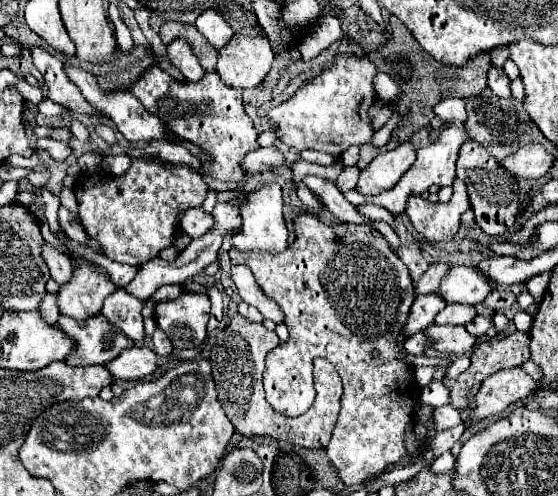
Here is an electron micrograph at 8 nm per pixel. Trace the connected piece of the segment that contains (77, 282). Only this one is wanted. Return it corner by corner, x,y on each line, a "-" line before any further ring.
74,257
70,259
74,263
74,273
72,281
58,293
58,307
64,315
86,319
102,309
106,295
110,295
116,285
108,275
102,275
94,263
78,261

